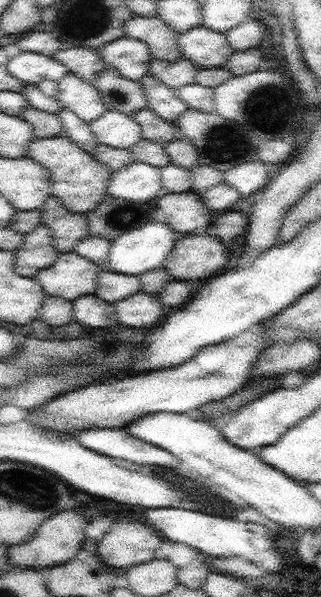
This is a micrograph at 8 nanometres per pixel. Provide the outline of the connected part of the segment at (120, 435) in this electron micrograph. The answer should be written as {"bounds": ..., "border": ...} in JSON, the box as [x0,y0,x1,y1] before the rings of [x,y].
{"bounds":[73,426,179,468],"border":[[[127,426],[125,428],[87,428],[73,434],[85,448],[101,452],[105,456],[123,458],[135,464],[157,464],[175,468],[179,458],[169,450],[137,438]]]}

